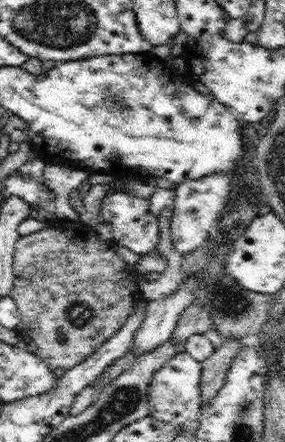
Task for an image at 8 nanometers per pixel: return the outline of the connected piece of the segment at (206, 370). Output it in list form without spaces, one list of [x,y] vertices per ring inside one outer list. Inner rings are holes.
[[[236,339],[225,340],[222,347],[215,349],[212,355],[201,363],[201,407],[205,408],[216,397],[220,387],[226,381],[226,375],[230,365],[232,365],[232,359],[242,349],[242,341]]]

